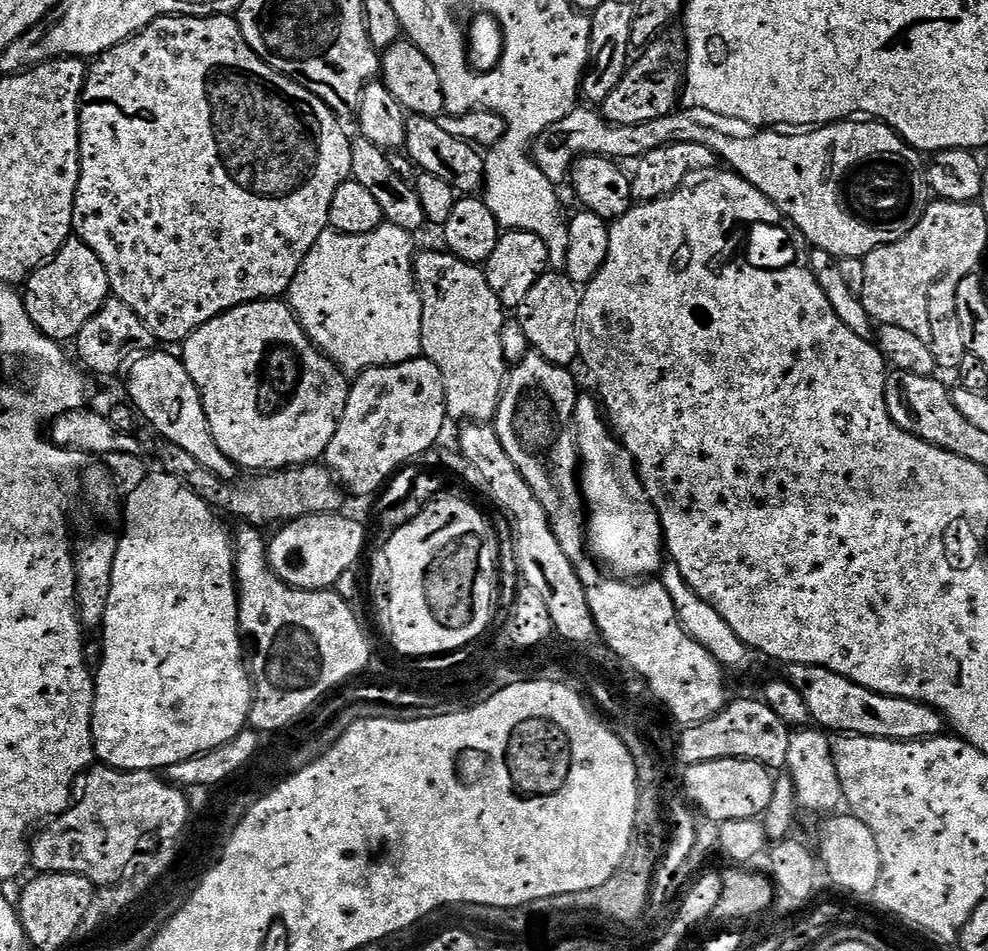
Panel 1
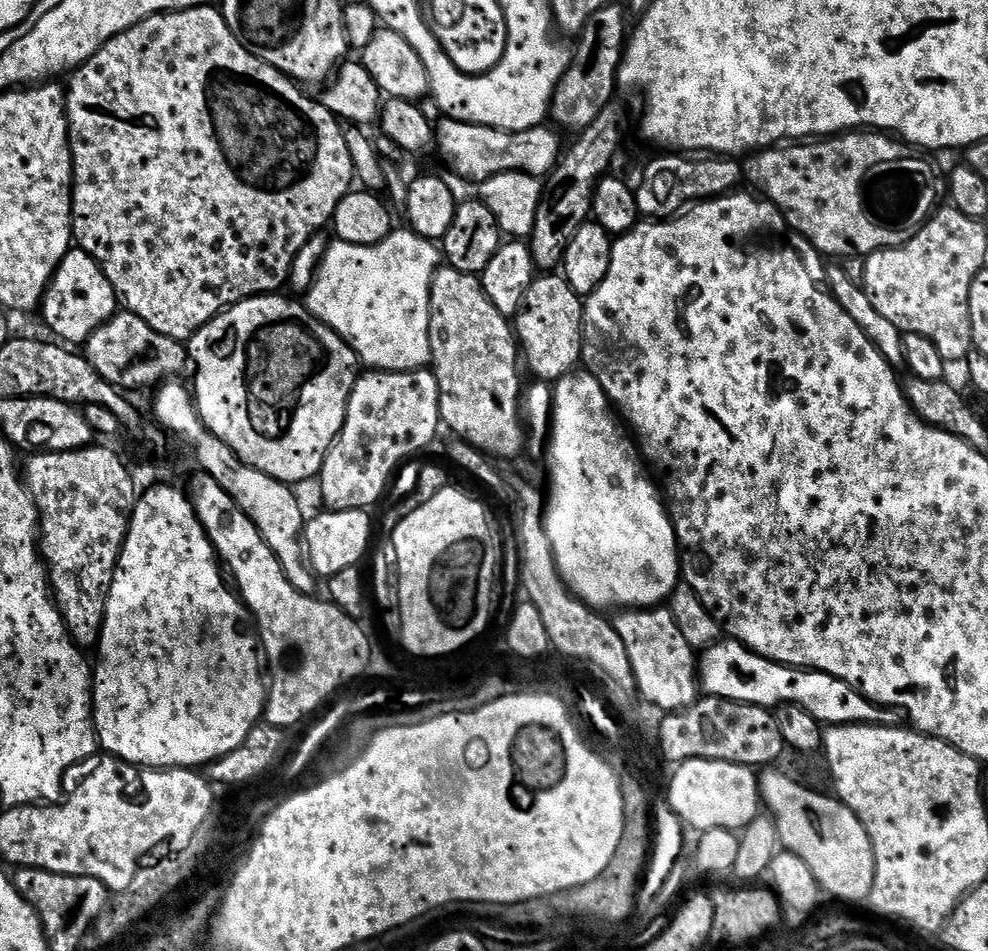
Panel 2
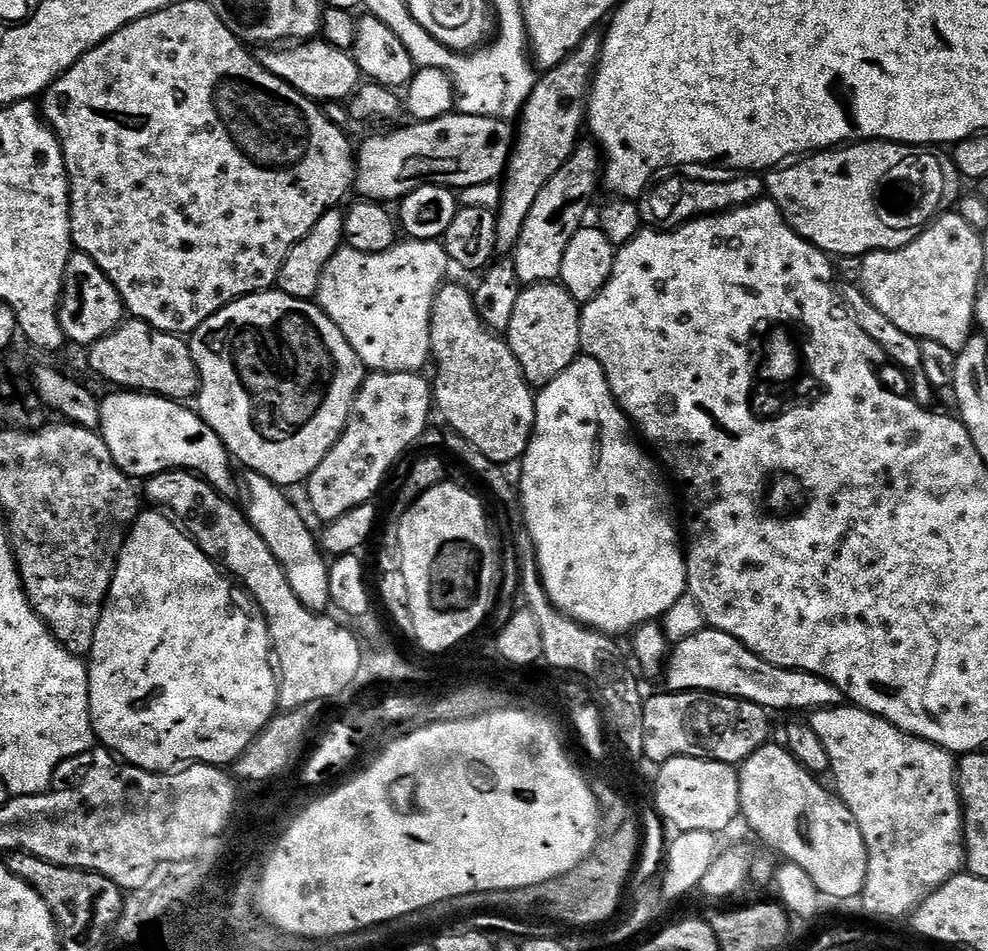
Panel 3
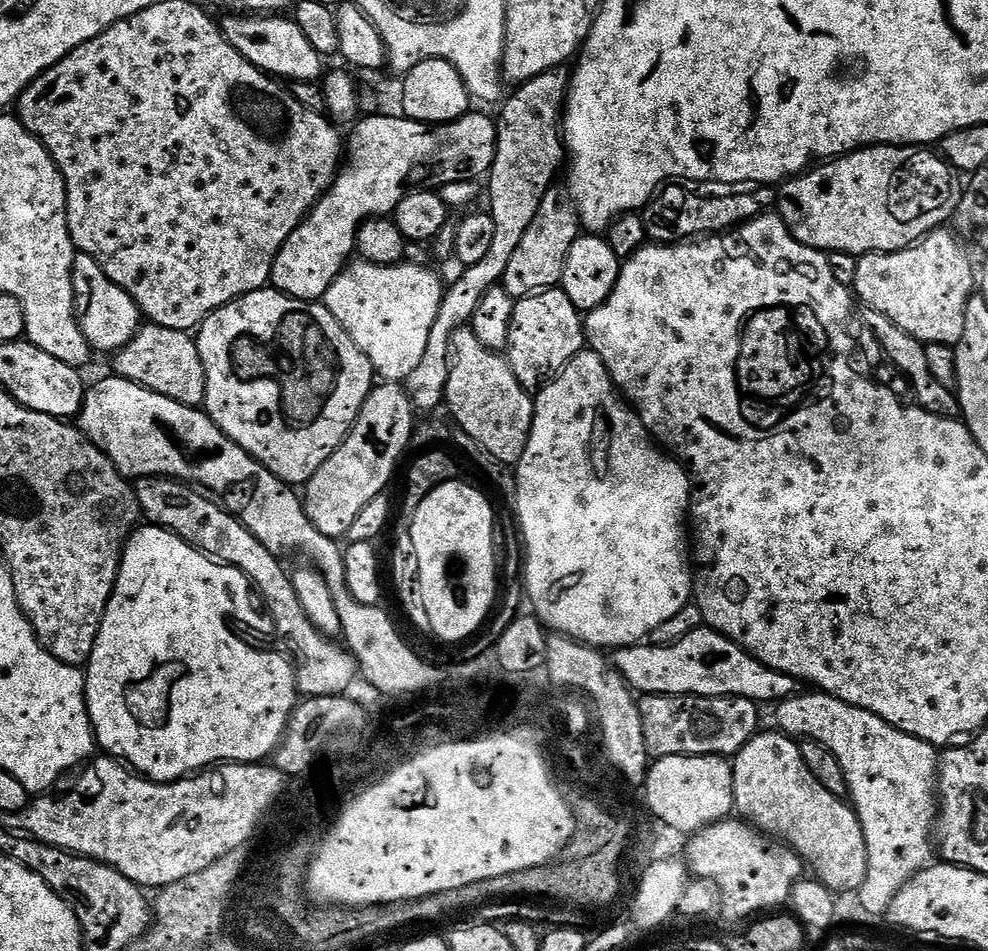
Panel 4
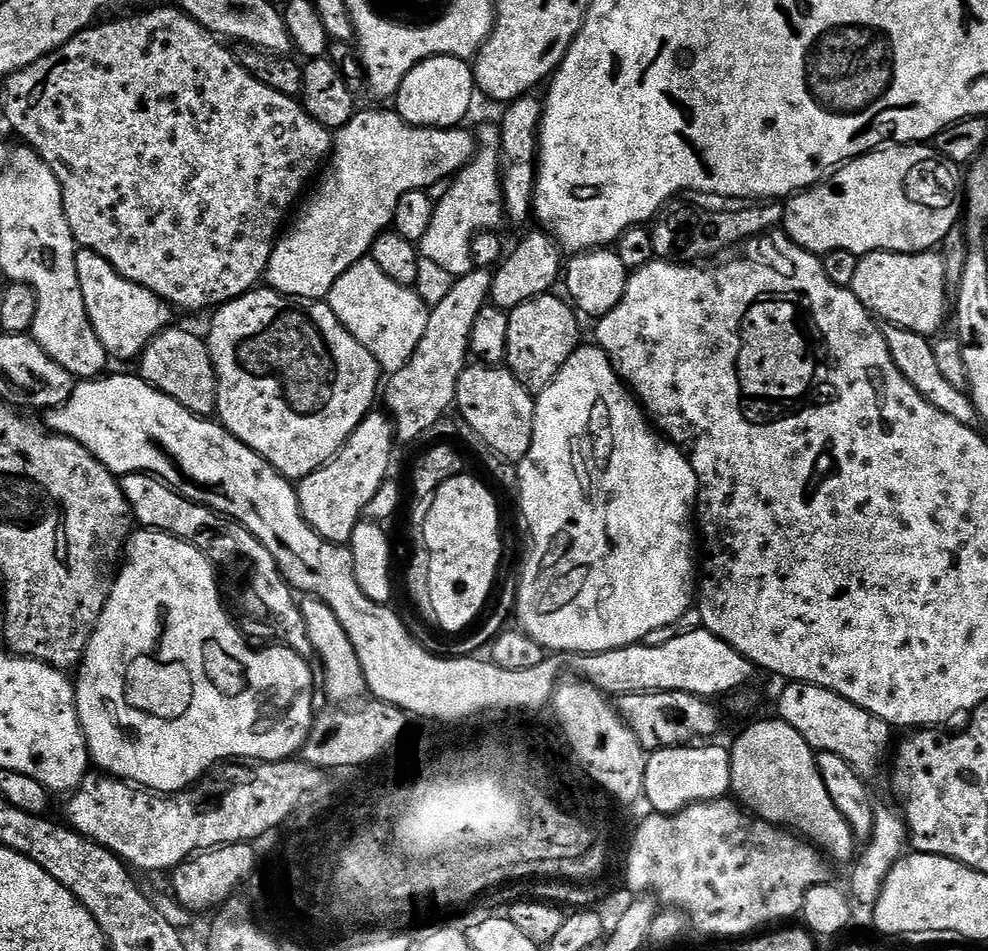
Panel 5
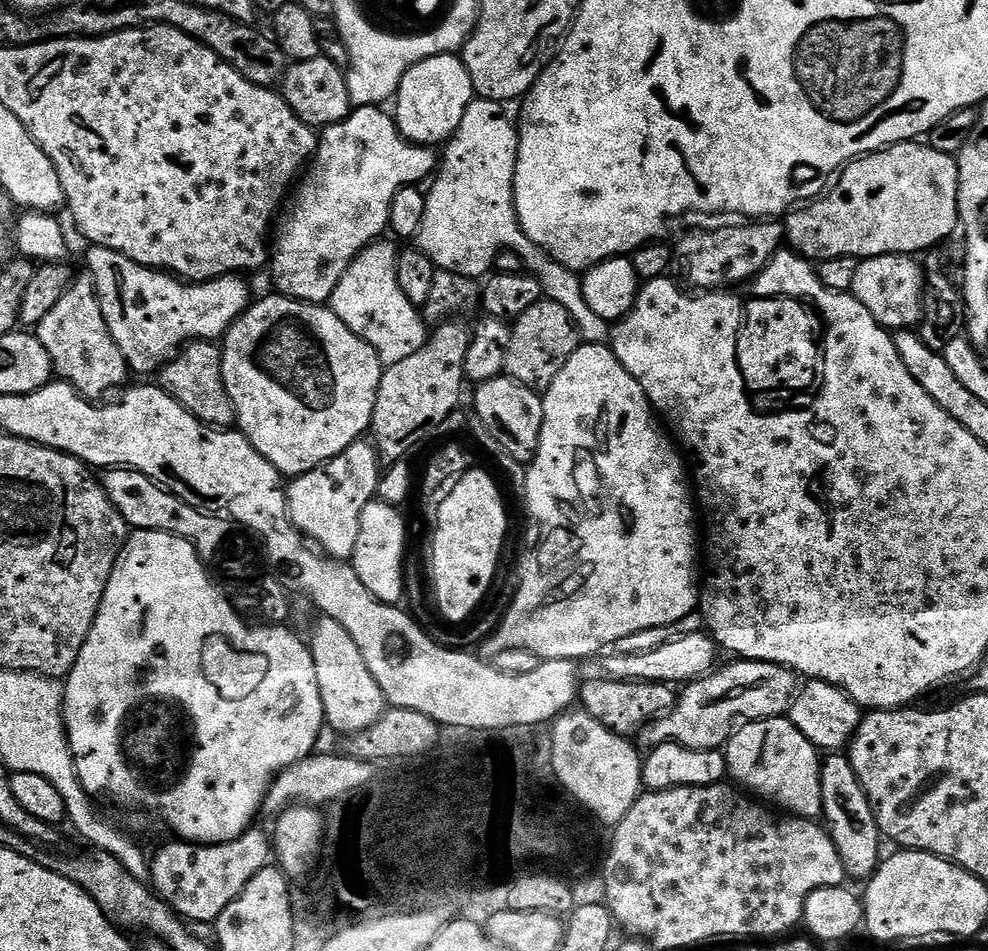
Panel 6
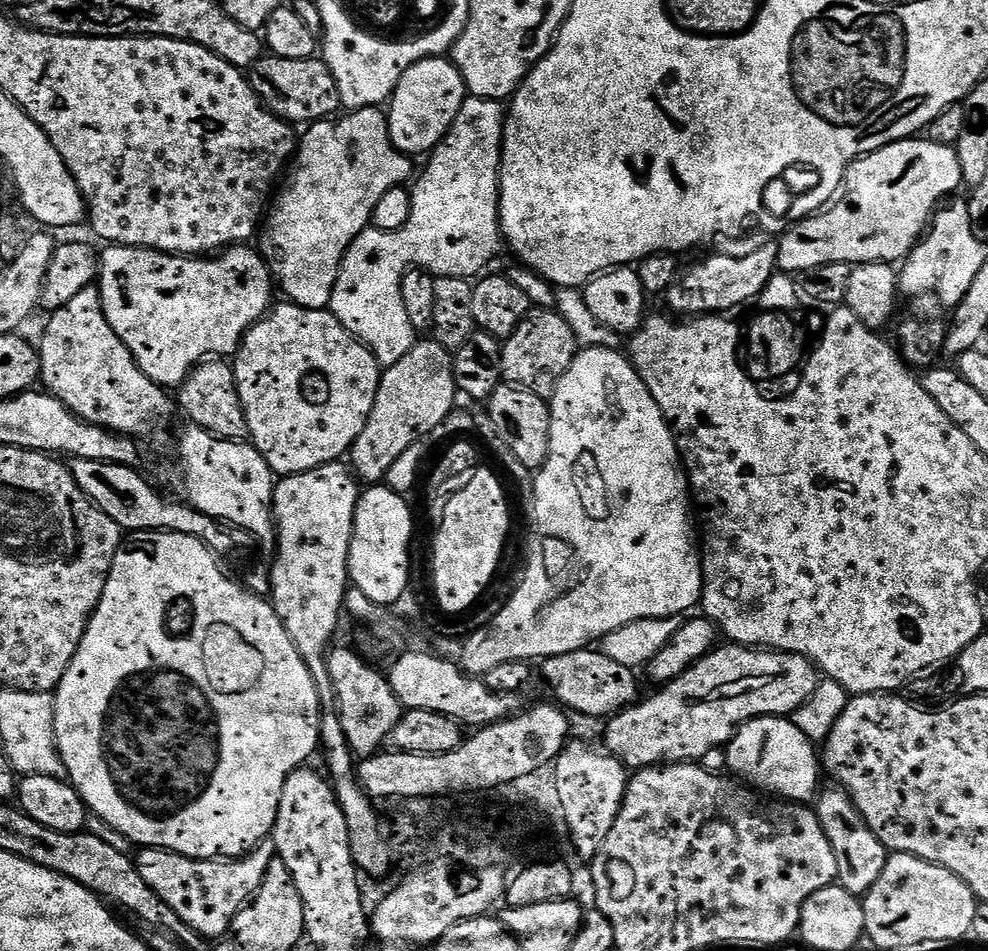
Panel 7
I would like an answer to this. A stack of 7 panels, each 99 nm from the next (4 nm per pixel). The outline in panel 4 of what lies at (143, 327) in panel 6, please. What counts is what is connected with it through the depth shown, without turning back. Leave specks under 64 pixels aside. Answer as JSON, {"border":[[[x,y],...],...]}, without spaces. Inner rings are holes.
{"border":[[[80,254],[72,264],[72,285],[74,286],[74,302],[76,303],[76,321],[80,324],[86,342],[97,353],[115,354],[119,348],[126,346],[136,337],[142,326],[140,307],[113,282],[94,262],[94,258]]]}

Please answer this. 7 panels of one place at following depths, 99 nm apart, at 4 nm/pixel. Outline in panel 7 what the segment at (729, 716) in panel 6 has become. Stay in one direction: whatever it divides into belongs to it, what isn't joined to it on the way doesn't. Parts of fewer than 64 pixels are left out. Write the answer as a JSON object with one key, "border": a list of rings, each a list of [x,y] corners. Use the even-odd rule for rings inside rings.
{"border":[[[723,646],[717,647],[715,650],[703,656],[702,659],[696,661],[691,668],[686,669],[682,675],[676,680],[671,680],[668,684],[663,685],[649,700],[641,699],[626,708],[622,712],[616,713],[607,721],[608,729],[604,732],[604,744],[609,756],[615,756],[625,768],[629,770],[639,770],[642,768],[650,768],[653,766],[663,765],[665,762],[700,762],[703,761],[705,754],[715,748],[724,748],[728,741],[732,739],[737,728],[741,724],[745,724],[748,720],[757,720],[759,716],[782,716],[791,717],[792,713],[798,710],[798,706],[802,706],[802,702],[806,702],[806,698],[810,698],[810,694],[814,694],[818,683],[818,669],[812,661],[804,656],[799,656],[793,652],[777,652],[775,650],[757,650],[747,646]]]}

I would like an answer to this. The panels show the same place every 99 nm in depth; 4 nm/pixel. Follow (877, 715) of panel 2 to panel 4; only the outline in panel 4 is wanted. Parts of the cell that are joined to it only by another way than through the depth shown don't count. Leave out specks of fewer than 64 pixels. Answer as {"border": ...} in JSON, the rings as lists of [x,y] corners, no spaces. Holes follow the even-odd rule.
{"border":[[[707,626],[695,628],[673,644],[641,642],[635,646],[615,649],[611,663],[620,672],[624,681],[636,694],[650,696],[741,696],[757,702],[772,700],[779,702],[797,695],[798,681],[793,676],[768,668],[761,660],[755,660],[749,652],[739,648],[733,640],[726,639],[721,632],[713,632]]]}

